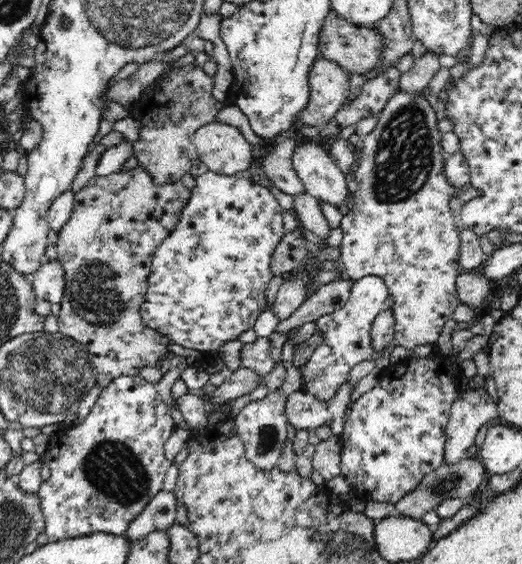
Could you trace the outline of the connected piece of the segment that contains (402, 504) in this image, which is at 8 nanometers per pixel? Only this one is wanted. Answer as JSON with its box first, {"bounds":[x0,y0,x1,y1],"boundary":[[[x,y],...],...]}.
{"bounds":[395,455,486,519],"boundary":[[[476,455],[474,457],[466,456],[462,460],[458,460],[456,464],[443,464],[436,470],[429,472],[406,496],[400,498],[395,503],[395,512],[404,516],[409,516],[415,519],[421,519],[422,515],[429,510],[436,510],[437,506],[448,498],[466,499],[472,496],[484,482],[486,482],[486,467]]]}

